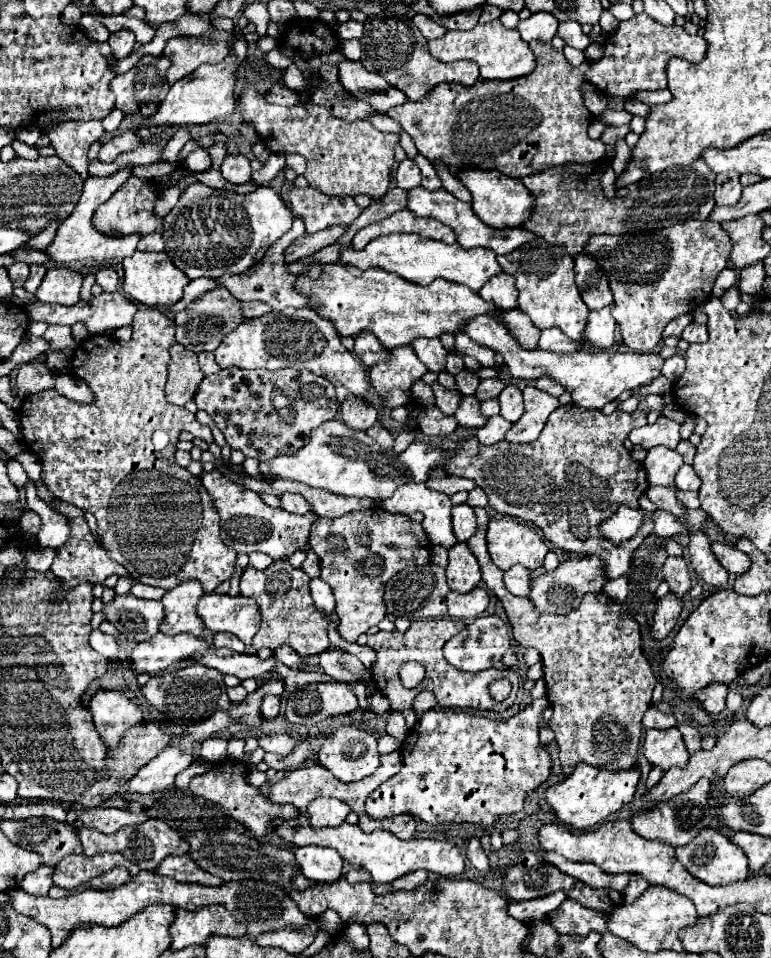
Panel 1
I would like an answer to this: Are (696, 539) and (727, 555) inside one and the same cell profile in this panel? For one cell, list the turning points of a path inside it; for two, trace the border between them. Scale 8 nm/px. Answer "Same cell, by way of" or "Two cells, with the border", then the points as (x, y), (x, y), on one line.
Two cells, with the border (712, 540), (711, 548), (714, 555), (722, 564), (722, 567), (730, 574)

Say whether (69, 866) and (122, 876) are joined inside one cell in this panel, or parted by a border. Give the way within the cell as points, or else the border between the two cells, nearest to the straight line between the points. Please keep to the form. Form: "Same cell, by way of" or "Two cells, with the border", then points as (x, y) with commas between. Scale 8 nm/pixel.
Two cells, with the border (89, 883), (93, 881), (93, 878), (101, 877), (104, 873), (108, 873), (109, 870), (115, 868), (126, 868), (131, 876)

